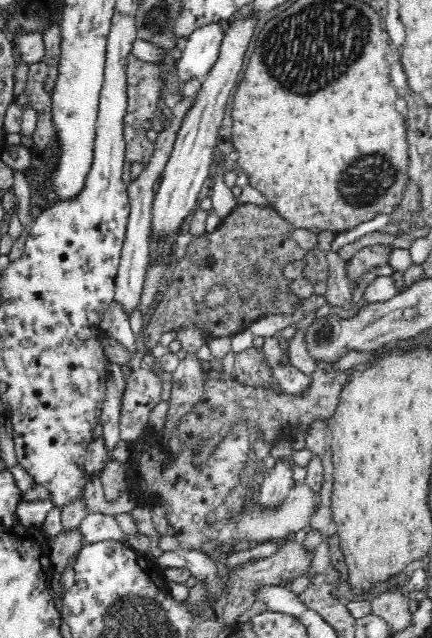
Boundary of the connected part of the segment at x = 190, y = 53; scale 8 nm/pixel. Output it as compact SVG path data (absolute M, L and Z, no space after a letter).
M216 20L199 25L195 31L187 35L182 43L183 55L178 61L179 80L183 81L183 85L190 80L203 78L208 73L209 67L215 64L224 28L225 23Z

